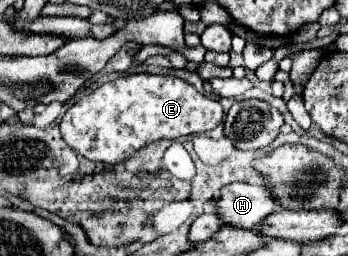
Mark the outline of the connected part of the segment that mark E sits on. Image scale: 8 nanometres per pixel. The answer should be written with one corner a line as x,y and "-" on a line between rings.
137,73
127,77
117,77
115,81
103,83
99,89
77,101
69,111
63,115
63,121
59,125
61,135
65,143
81,153
83,157
91,161
103,161
103,163
121,163
129,159
135,151
141,147
161,141
161,139
177,139
193,133
203,133
215,129
223,119
223,107
219,101
205,97
199,93
191,83
173,77
173,75
149,75
149,73

